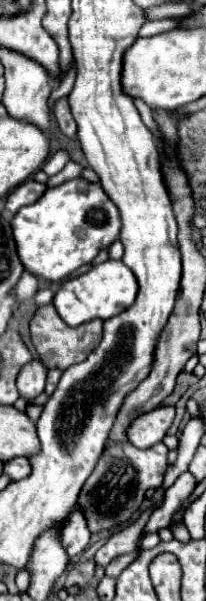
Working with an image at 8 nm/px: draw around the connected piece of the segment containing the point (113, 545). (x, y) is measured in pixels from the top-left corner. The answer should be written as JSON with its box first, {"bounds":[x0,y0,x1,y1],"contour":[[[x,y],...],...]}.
{"bounds":[94,511,152,567],"contour":[[[144,511],[136,523],[132,523],[130,527],[122,529],[122,531],[116,533],[116,535],[112,535],[112,537],[98,549],[98,553],[96,553],[96,557],[94,557],[96,565],[106,567],[114,557],[118,557],[118,555],[122,555],[122,553],[136,551],[136,541],[138,541],[138,537],[140,537],[140,533],[142,533],[142,529],[144,529],[144,525],[146,525],[150,513],[152,513],[152,511]]]}

